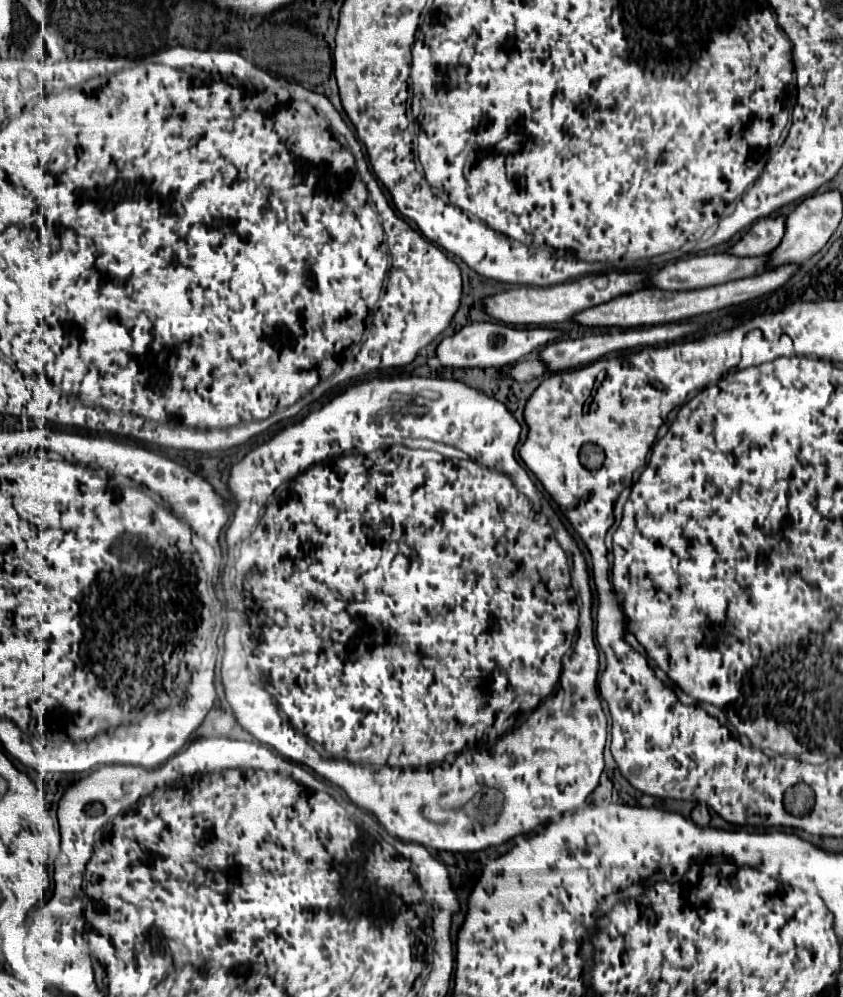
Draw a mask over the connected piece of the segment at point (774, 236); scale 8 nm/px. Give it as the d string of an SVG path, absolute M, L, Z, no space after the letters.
M770 218L770 220L758 220L730 250L728 254L738 258L750 258L750 256L764 256L770 250L776 248L776 244L782 240L784 232L784 218Z

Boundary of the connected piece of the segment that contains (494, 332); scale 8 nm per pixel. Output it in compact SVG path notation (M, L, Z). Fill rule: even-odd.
M476 322L460 328L456 334L446 336L436 346L436 358L446 368L504 368L516 364L522 356L546 346L558 338L558 330L548 328L514 328L500 322Z

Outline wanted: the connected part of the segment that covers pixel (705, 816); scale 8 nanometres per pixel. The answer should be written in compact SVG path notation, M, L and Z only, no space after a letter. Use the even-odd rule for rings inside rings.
M698 804L694 810L692 810L692 822L698 824L700 828L706 828L708 822L710 822L710 814L708 814L708 806L706 804Z

